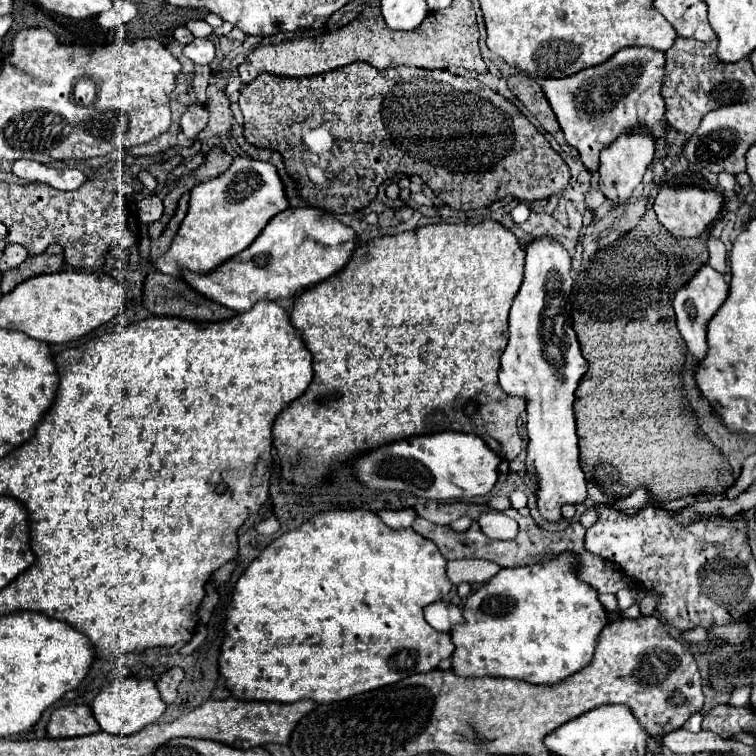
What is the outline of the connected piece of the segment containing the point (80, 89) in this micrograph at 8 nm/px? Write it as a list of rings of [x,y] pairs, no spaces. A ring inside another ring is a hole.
[[[90,78],[78,80],[78,84],[74,86],[74,100],[78,104],[82,104],[82,106],[88,106],[88,104],[92,104],[94,96],[96,96],[96,84],[94,84],[94,80],[90,80]]]

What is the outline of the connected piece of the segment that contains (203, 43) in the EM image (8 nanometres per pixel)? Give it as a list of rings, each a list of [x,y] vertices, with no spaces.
[[[196,38],[192,44],[184,46],[184,56],[194,64],[210,64],[214,60],[214,42],[208,38]]]

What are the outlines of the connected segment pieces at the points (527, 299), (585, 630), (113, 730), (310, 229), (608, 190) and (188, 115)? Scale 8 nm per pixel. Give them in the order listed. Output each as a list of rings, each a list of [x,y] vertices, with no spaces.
[[[542,236],[532,240],[526,246],[526,268],[524,268],[524,282],[520,292],[514,298],[510,308],[510,338],[508,346],[502,354],[500,362],[500,386],[506,394],[520,396],[528,402],[528,418],[526,418],[526,432],[528,432],[528,456],[526,468],[530,474],[538,478],[538,508],[540,514],[554,522],[560,520],[560,506],[562,504],[580,504],[586,500],[586,478],[580,468],[580,454],[578,454],[578,436],[576,436],[576,418],[574,418],[574,392],[588,370],[588,362],[580,352],[580,344],[576,332],[572,328],[572,286],[568,280],[572,272],[572,256],[568,250],[554,240],[552,236]]]
[[[562,552],[532,566],[502,568],[490,582],[470,594],[462,610],[466,622],[452,628],[452,642],[456,646],[452,654],[454,672],[472,678],[498,676],[518,678],[530,684],[556,684],[590,664],[598,646],[598,636],[610,622],[610,616],[598,600],[598,592],[578,578],[578,566],[578,554]]]
[[[120,678],[104,686],[92,702],[92,712],[100,728],[108,734],[116,736],[130,736],[138,730],[146,728],[148,724],[156,722],[166,710],[166,702],[160,698],[156,682],[152,678]]]
[[[290,206],[288,210],[274,216],[260,232],[260,236],[240,254],[222,262],[212,272],[198,274],[184,270],[180,278],[206,298],[220,302],[236,312],[246,312],[258,300],[288,298],[302,288],[330,278],[348,262],[354,246],[354,230],[338,222],[334,216],[328,216],[318,208]]]
[[[640,132],[640,134],[622,134],[612,146],[608,146],[608,150],[604,150],[600,154],[600,170],[598,170],[598,176],[600,176],[600,190],[604,192],[604,196],[608,200],[614,202],[614,206],[624,206],[634,188],[642,182],[642,176],[648,168],[648,164],[652,162],[654,158],[654,140],[652,136]]]
[[[188,76],[188,98],[190,98],[190,104],[188,104],[188,110],[182,114],[182,120],[180,120],[180,126],[182,126],[182,132],[192,140],[198,136],[198,132],[206,126],[208,122],[208,112],[206,108],[198,102],[196,94],[194,94],[194,78]]]

